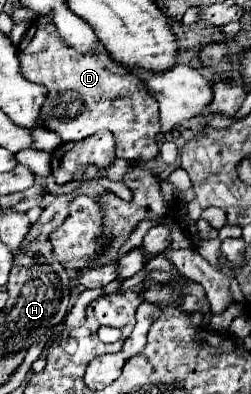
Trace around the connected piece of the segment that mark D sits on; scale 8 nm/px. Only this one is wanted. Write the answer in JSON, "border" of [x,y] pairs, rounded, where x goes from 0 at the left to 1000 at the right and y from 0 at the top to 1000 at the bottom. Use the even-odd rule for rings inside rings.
{"border":[[[155,41],[147,51],[131,51],[131,61],[108,71],[92,102],[76,107],[68,142],[76,142],[84,183],[100,198],[195,223],[195,244],[163,274],[171,325],[227,335],[251,355],[331,355],[394,330],[442,330],[466,355],[466,396],[498,401],[498,406],[578,411],[633,391],[633,365],[618,355],[618,345],[641,330],[625,254],[594,239],[594,228],[562,198],[530,193],[522,183],[506,183],[506,173],[490,173],[458,152],[442,152],[418,127],[347,132],[347,137],[291,127],[235,91],[203,46]]]}

